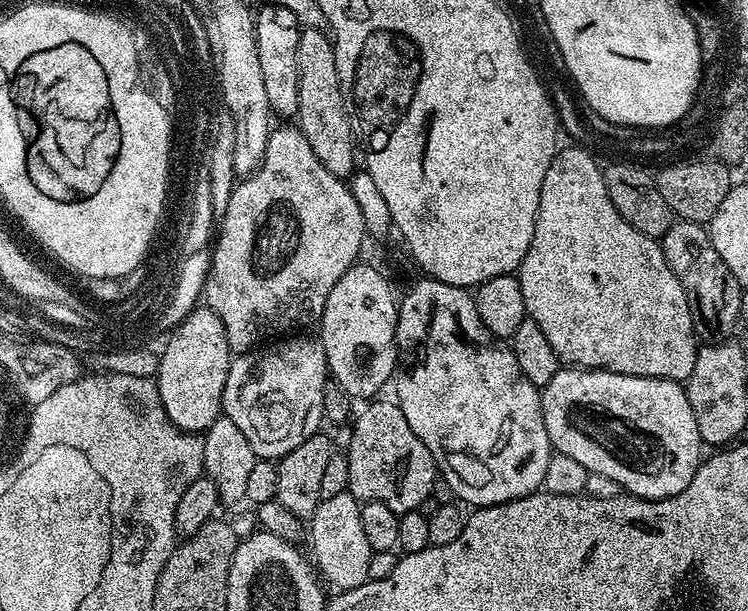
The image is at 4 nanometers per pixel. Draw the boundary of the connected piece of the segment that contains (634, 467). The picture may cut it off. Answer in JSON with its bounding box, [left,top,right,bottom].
[540,366,702,500]

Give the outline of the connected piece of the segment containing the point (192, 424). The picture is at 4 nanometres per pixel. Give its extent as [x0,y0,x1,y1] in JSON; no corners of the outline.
[154,306,233,434]

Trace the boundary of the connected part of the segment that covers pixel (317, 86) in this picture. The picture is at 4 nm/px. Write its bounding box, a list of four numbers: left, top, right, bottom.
[295,28,358,181]

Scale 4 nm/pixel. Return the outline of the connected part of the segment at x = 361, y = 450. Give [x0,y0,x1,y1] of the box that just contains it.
[346,399,438,513]

